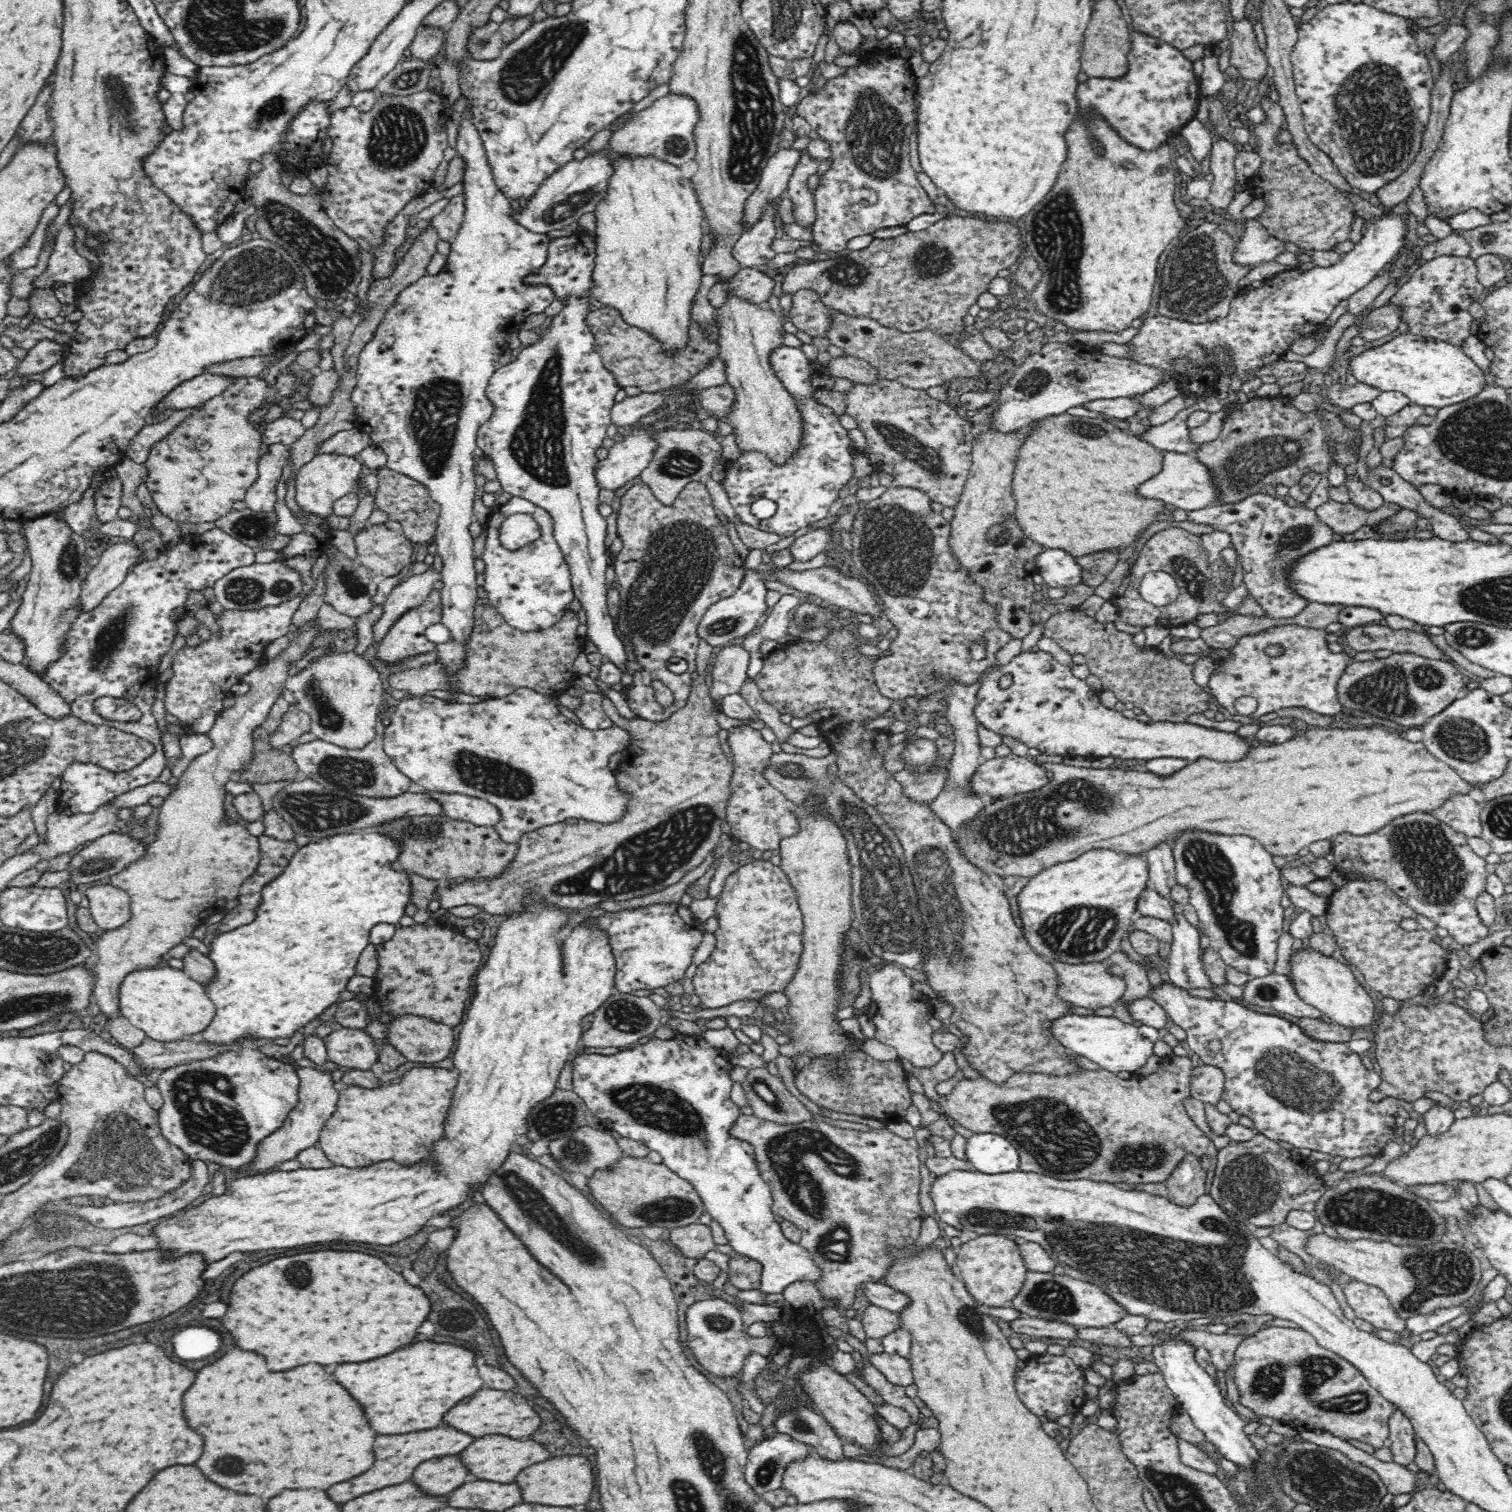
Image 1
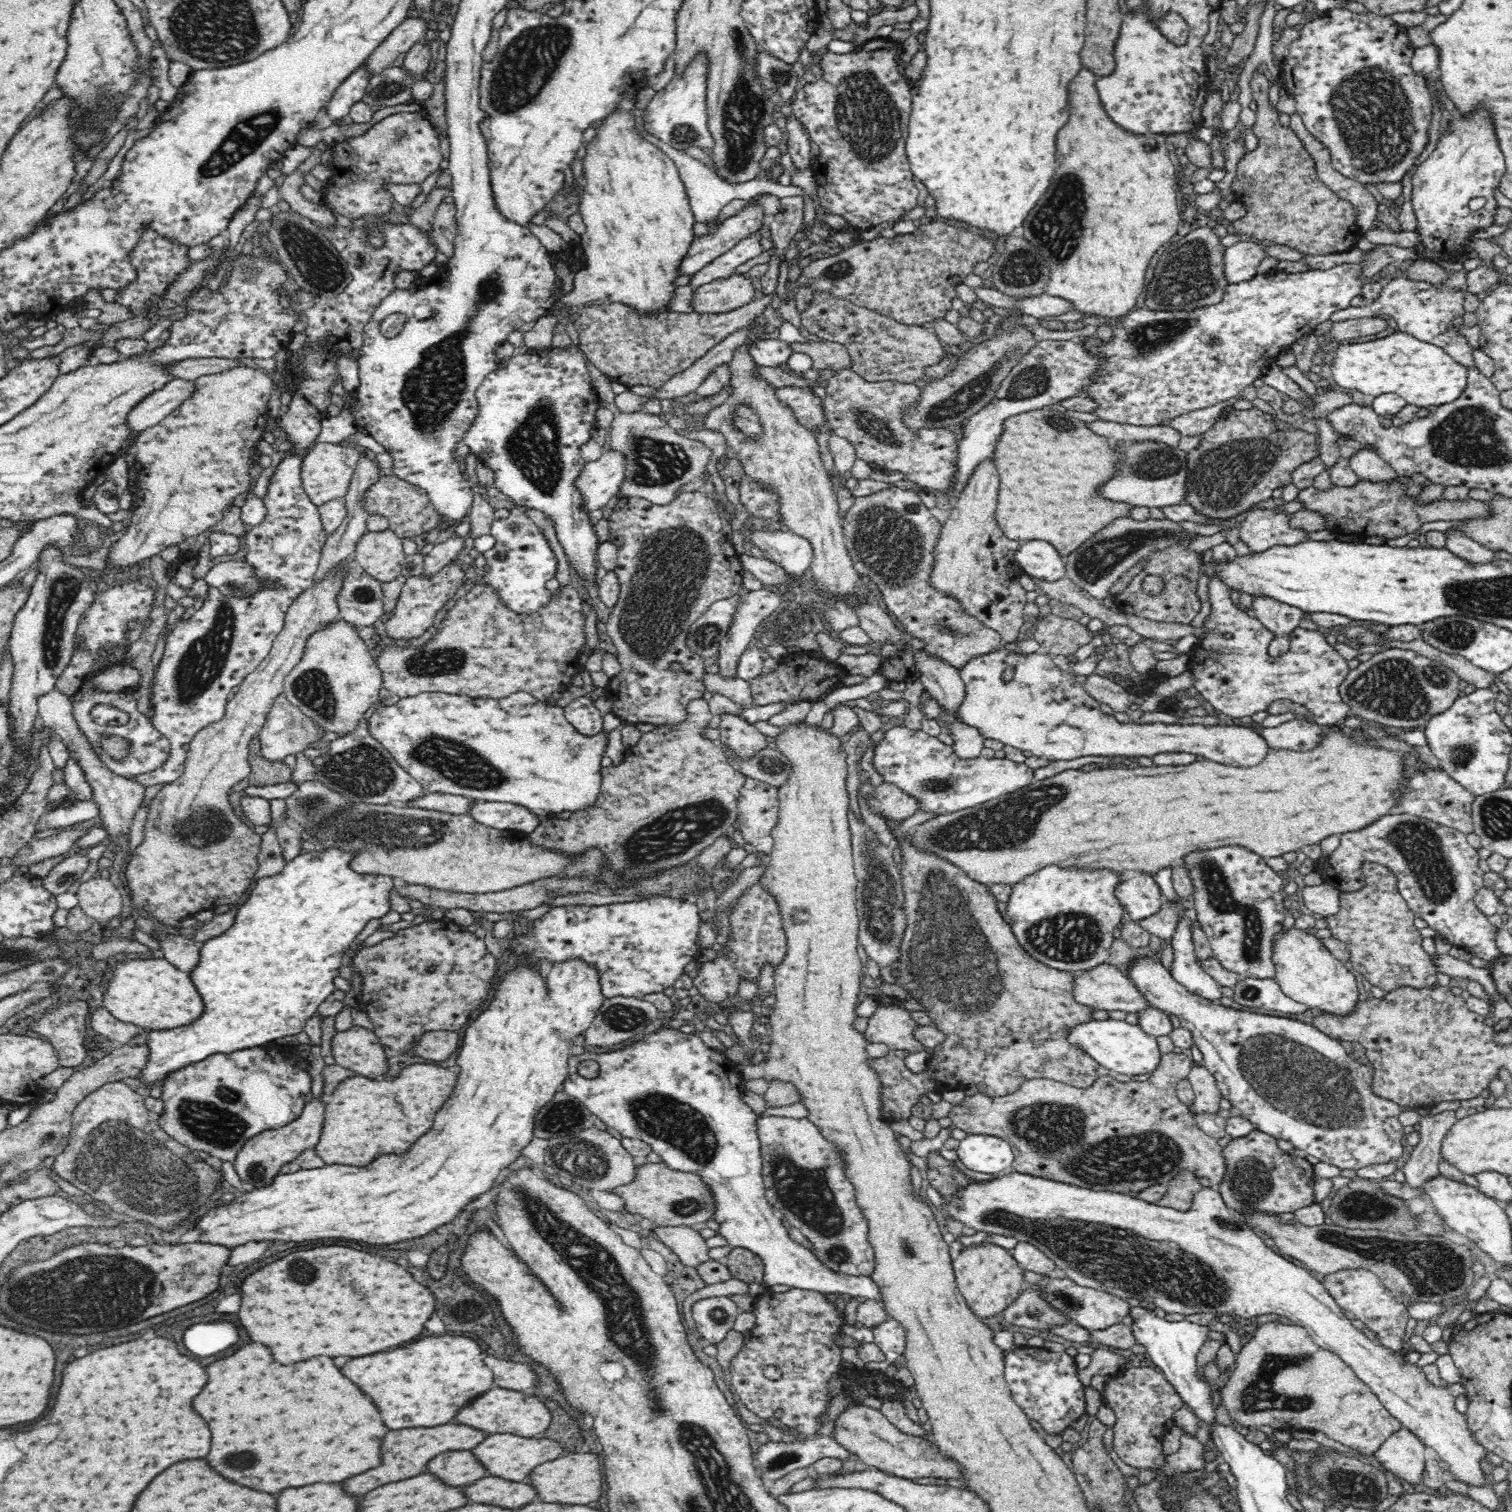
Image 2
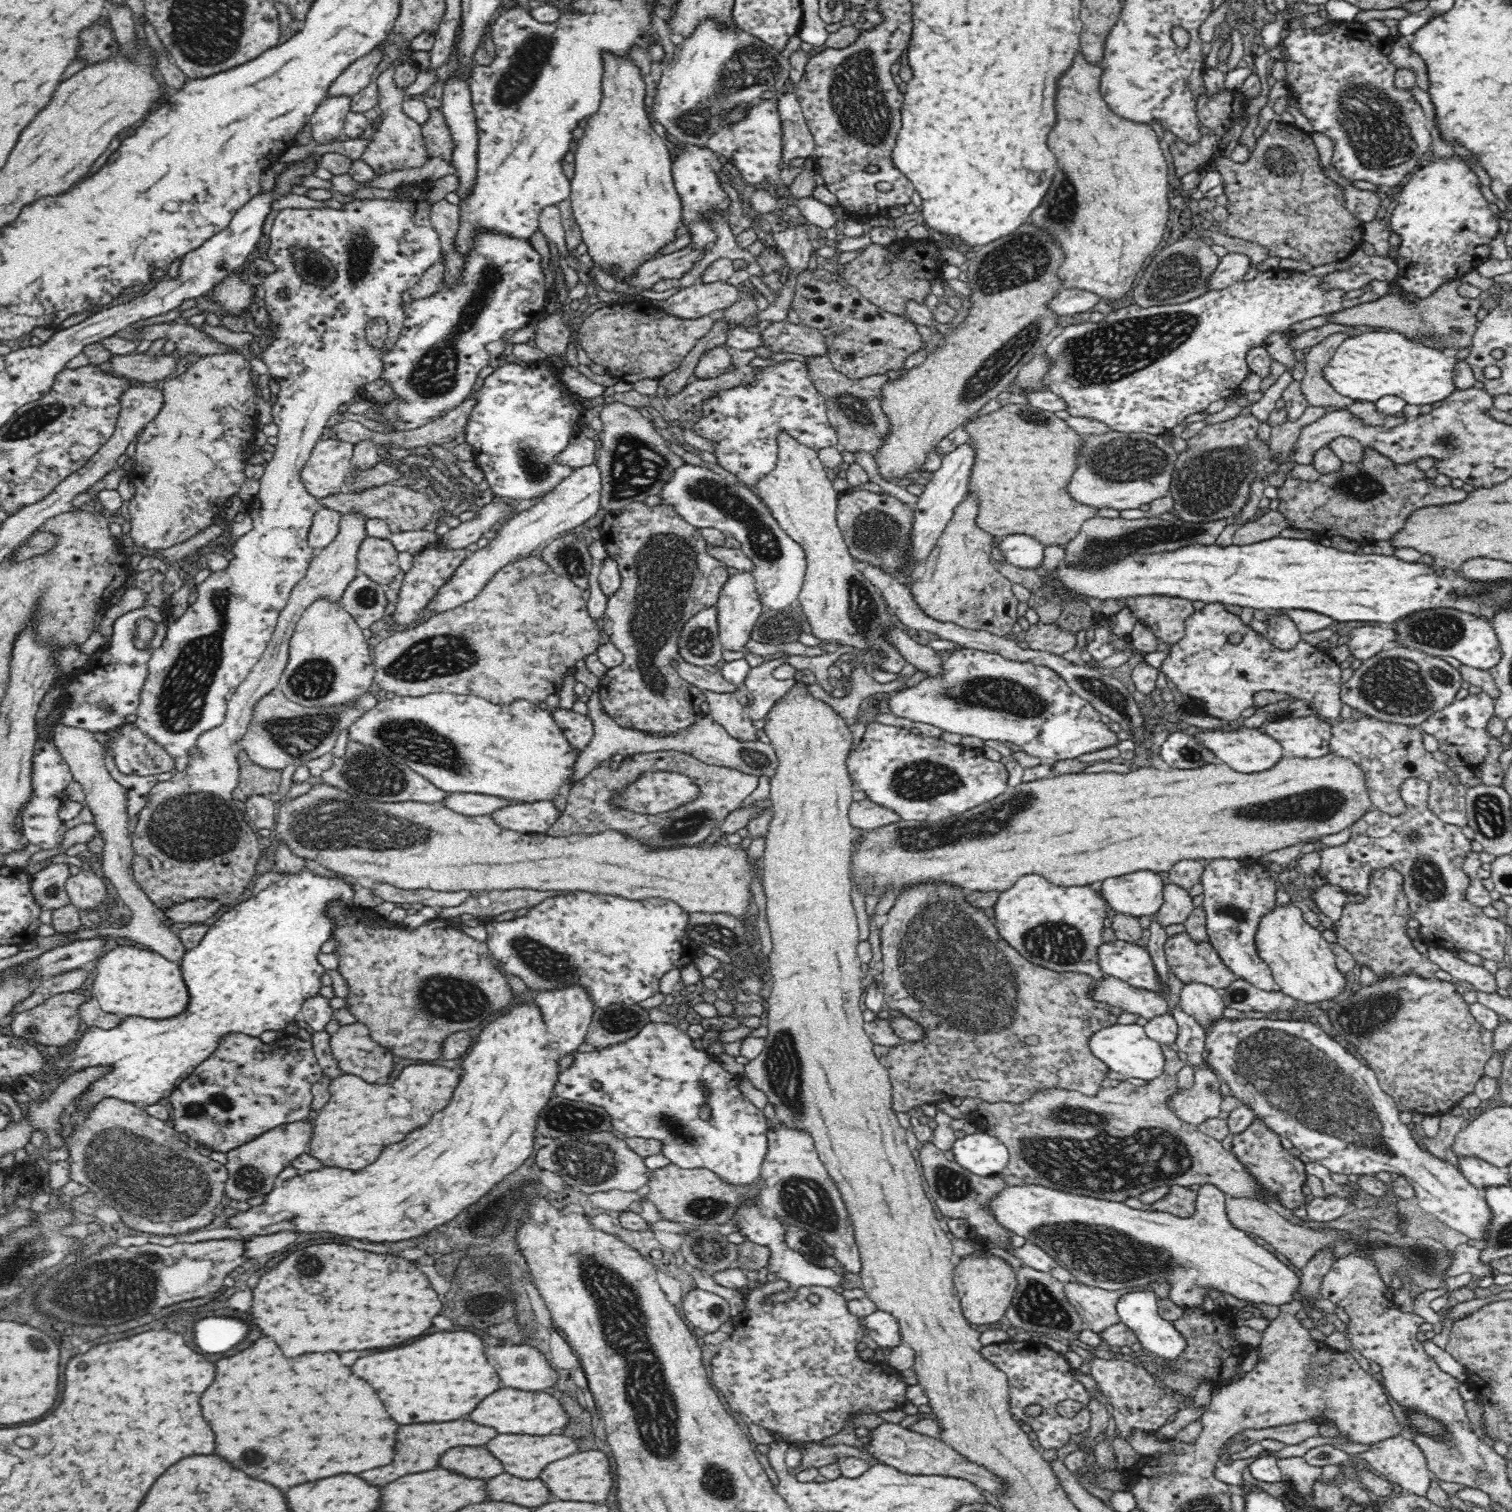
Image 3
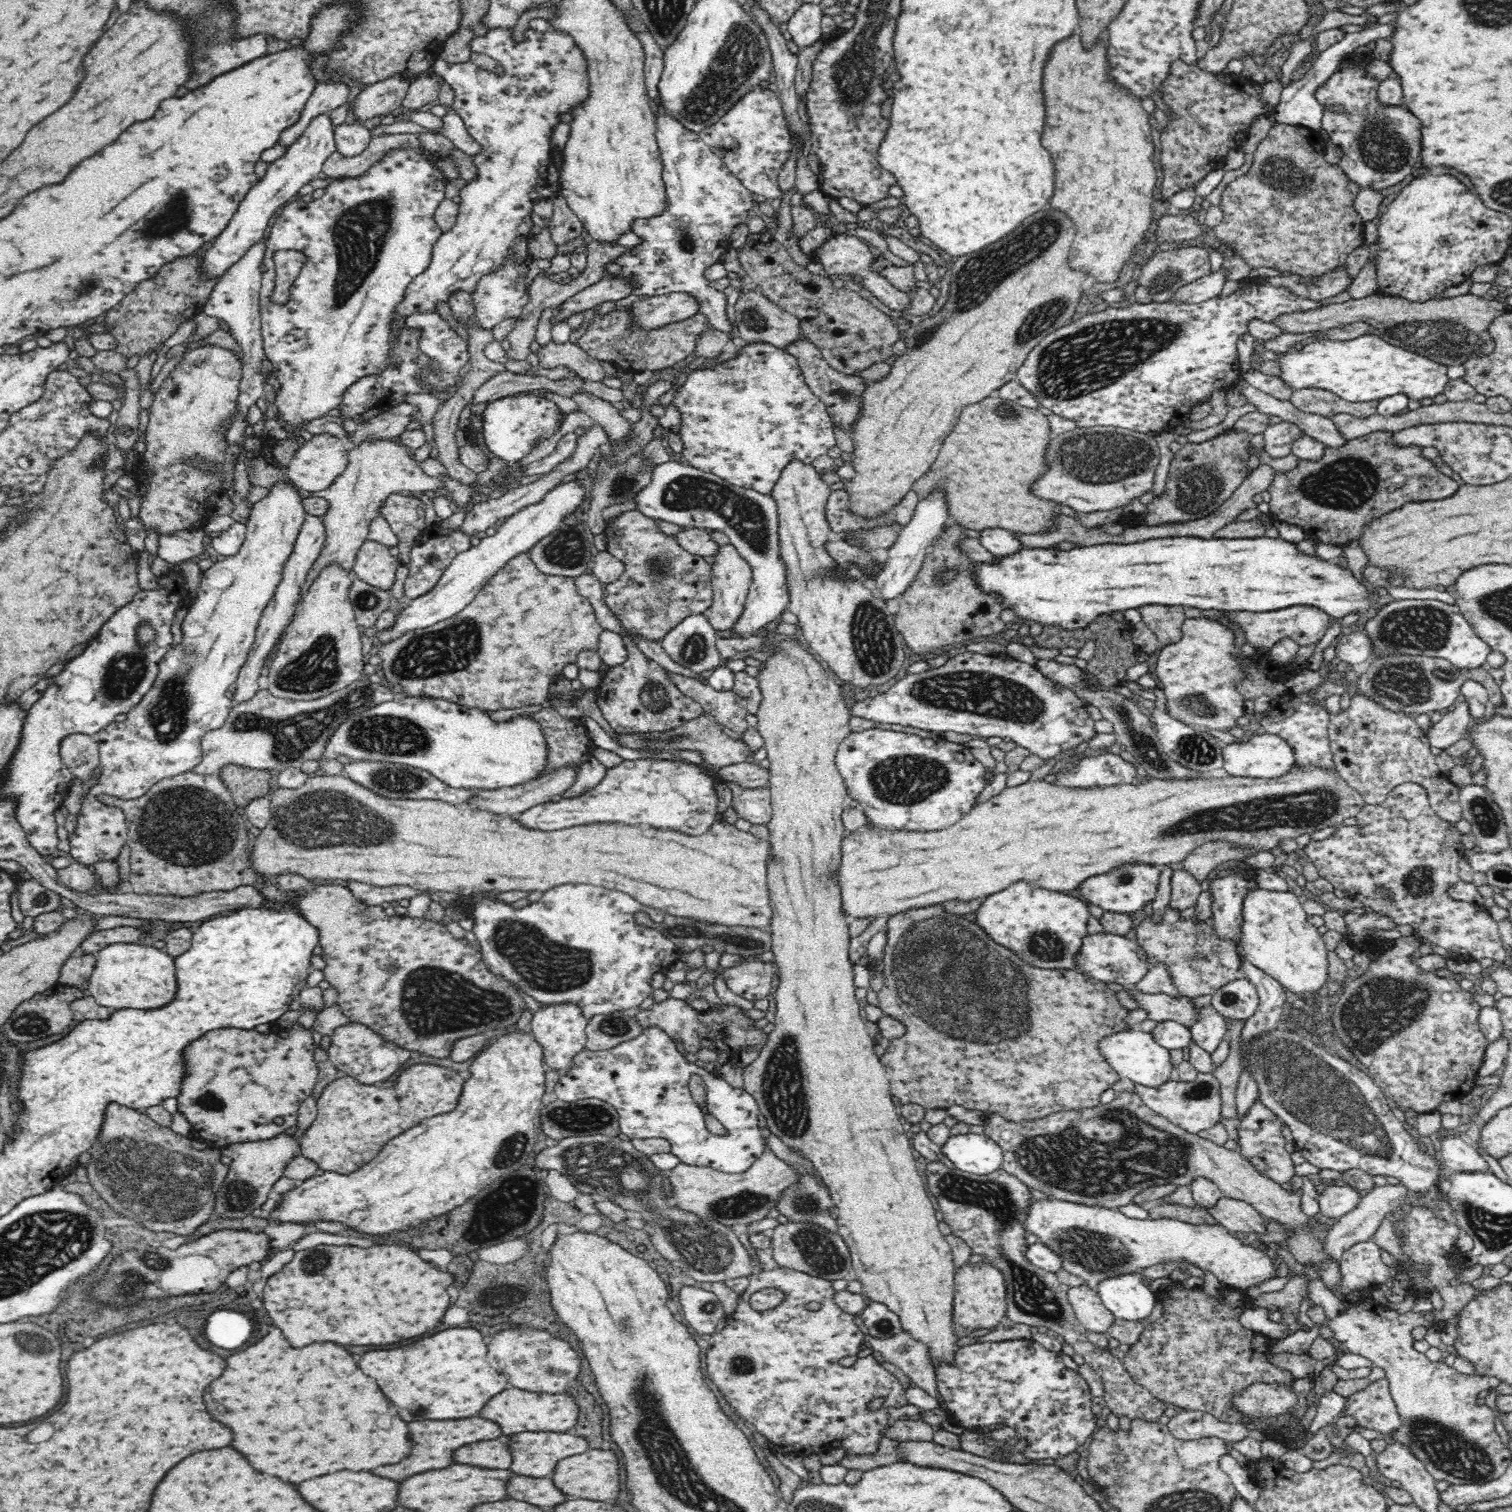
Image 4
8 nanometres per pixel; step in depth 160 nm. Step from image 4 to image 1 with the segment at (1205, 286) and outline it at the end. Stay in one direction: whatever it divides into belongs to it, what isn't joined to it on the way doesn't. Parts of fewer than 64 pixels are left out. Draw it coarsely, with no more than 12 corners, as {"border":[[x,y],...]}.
{"border":[[1256,219],[1236,244],[1234,263],[1247,268],[1273,261],[1285,243]]}

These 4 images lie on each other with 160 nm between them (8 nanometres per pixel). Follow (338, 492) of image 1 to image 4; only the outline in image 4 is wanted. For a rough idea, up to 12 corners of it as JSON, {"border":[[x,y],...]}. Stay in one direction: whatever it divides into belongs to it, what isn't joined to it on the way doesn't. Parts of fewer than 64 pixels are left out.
{"border":[[320,432],[285,468],[302,490],[320,492],[342,474],[351,439]]}

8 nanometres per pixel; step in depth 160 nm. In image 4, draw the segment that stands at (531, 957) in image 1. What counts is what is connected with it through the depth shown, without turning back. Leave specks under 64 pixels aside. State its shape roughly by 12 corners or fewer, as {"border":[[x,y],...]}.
{"border":[[544,1005],[475,1056],[454,1112],[358,1172],[284,1195],[276,1222],[418,1226],[526,1164],[544,1063],[589,1019]]}

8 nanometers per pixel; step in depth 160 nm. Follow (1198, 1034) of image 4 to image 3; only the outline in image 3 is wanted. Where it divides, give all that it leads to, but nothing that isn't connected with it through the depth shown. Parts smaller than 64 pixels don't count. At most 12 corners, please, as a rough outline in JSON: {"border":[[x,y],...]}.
{"border":[[1186,984],[1180,994],[1182,1010],[1204,1032],[1222,1018],[1219,991]]}

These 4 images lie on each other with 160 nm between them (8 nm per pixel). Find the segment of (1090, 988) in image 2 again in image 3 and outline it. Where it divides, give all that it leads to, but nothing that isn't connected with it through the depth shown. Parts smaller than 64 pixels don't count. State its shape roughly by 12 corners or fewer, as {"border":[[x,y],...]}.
{"border":[[1118,978],[1097,982],[1094,1000],[1152,1020],[1170,1012],[1160,993]]}

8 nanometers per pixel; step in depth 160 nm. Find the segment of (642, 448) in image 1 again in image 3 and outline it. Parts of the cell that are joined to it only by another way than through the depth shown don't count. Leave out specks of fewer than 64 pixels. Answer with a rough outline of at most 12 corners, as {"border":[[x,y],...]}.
{"border":[[592,463],[501,523],[426,608],[471,601],[520,562],[600,509]]}

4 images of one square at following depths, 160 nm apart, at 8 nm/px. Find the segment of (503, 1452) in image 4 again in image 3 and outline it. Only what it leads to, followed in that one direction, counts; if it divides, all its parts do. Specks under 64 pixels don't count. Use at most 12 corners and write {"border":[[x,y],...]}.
{"border":[[486,1446],[452,1448],[440,1466],[468,1478],[502,1474]]}

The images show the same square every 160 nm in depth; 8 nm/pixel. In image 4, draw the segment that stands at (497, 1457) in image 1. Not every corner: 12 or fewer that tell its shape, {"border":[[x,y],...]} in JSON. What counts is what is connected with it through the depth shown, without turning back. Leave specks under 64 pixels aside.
{"border":[[566,1432],[512,1436],[514,1474],[552,1474],[562,1458],[588,1450]]}

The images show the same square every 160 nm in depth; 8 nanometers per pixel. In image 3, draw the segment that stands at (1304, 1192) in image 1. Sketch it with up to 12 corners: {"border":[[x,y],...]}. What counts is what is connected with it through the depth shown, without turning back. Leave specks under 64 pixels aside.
{"border":[[1260,1118],[1232,1152],[1270,1195],[1303,1206],[1306,1170]]}

